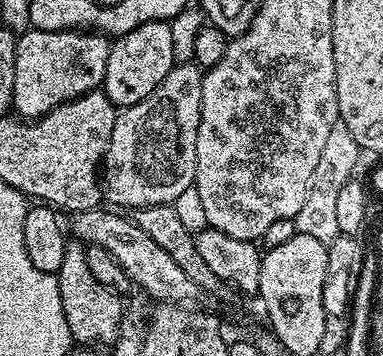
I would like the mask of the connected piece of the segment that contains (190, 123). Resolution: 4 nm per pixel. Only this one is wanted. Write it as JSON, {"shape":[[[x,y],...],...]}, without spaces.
{"shape":[[[193,62],[175,63],[168,78],[164,78],[162,85],[148,94],[144,102],[136,102],[136,106],[123,108],[115,115],[104,161],[104,200],[107,205],[137,210],[144,206],[173,204],[183,190],[192,187],[196,174],[196,130],[200,130],[202,74],[203,69]]]}

